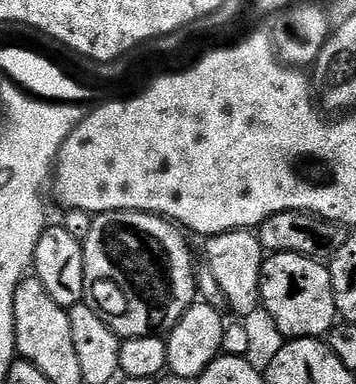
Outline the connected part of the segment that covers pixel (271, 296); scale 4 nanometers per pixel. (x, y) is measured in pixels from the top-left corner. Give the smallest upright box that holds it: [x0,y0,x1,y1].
[261,253,339,339]

